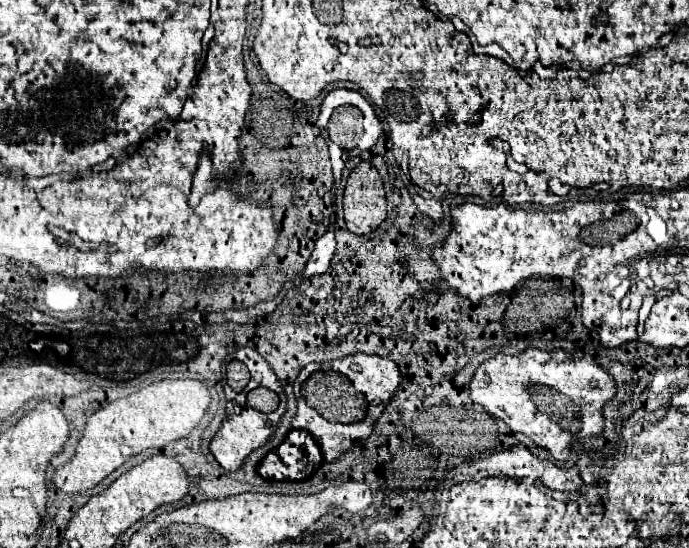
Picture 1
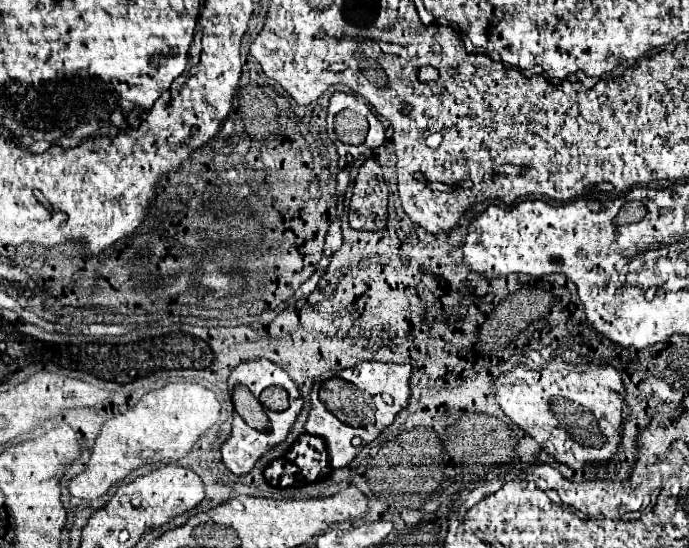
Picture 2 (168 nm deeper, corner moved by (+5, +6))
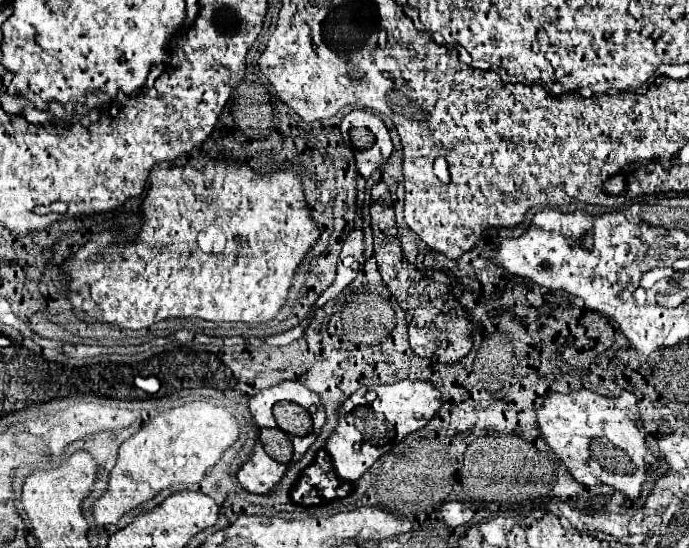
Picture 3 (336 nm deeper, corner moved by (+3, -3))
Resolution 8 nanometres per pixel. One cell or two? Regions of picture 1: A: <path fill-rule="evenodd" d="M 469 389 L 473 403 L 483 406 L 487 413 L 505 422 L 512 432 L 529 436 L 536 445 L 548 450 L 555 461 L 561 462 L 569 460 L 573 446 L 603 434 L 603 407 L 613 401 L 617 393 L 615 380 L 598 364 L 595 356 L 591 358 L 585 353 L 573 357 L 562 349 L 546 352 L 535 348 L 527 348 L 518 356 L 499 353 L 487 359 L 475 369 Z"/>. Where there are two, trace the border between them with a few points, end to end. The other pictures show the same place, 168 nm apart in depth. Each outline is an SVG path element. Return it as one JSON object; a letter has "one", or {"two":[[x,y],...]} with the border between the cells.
{"A":"one"}

